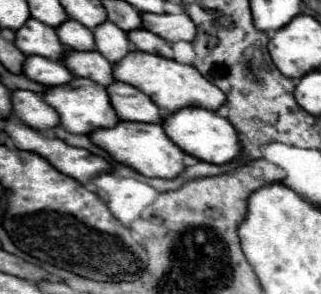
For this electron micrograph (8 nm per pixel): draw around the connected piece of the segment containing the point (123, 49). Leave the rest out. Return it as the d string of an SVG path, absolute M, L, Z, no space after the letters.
M105 22L105 24L97 26L93 30L93 34L95 34L97 52L101 52L111 64L117 64L133 50L133 44L129 42L127 34L113 22Z

